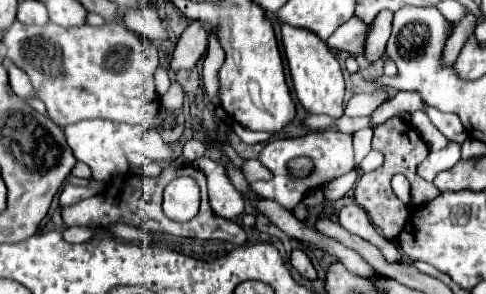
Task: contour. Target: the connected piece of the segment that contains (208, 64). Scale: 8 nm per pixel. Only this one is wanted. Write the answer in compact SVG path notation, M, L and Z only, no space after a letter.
M212 27L210 37L208 37L208 51L206 51L206 57L204 57L202 79L204 79L204 87L210 95L210 101L216 107L218 107L218 97L216 97L218 79L216 79L216 73L218 73L218 67L222 67L222 63L224 63L224 51L222 51L220 41L218 41L218 29Z

